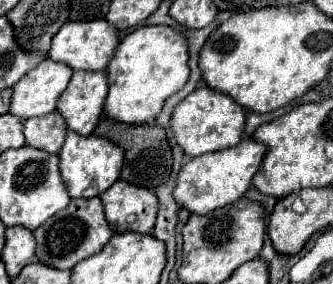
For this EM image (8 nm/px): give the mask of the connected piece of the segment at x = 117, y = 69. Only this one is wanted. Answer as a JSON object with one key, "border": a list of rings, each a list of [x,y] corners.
{"border":[[[141,26],[121,40],[107,66],[109,94],[105,114],[129,124],[149,124],[161,112],[165,100],[189,80],[189,42],[171,26]]]}

